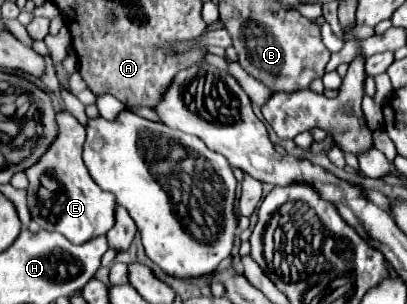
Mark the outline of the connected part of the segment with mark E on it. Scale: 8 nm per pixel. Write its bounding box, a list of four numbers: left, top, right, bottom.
[26,111,114,245]

